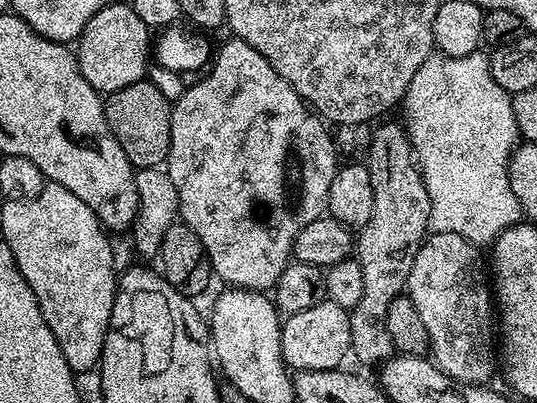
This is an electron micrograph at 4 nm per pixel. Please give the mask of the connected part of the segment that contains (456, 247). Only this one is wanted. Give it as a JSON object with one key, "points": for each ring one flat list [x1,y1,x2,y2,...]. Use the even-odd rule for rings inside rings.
{"points":[[431,233,423,240,423,244,417,249,417,257,411,266,409,277,405,281,406,294,411,296,413,305,417,305,417,313,421,313,421,321,425,321,425,329,429,329,429,341,431,349,430,358,436,367,440,367,449,377,453,377,459,383,474,383,476,385,487,385,492,381,491,374,497,371,497,307,493,302,493,287,489,282,489,267,479,256,480,248,476,244,469,242,465,237,461,237,457,233]]}

